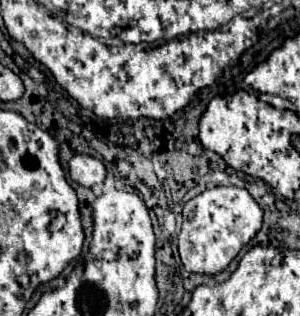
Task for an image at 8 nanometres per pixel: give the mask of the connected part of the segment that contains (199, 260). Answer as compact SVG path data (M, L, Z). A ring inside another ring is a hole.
M213 187L183 205L183 227L179 233L178 251L181 263L191 273L219 273L239 251L255 237L263 223L261 207L239 187Z

